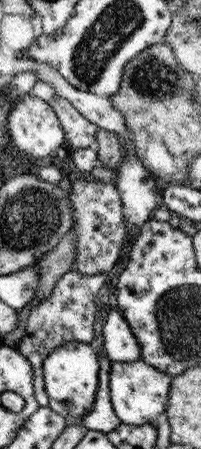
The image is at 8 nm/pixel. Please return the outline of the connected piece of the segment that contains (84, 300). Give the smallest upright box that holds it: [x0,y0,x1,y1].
[17,268,106,407]

